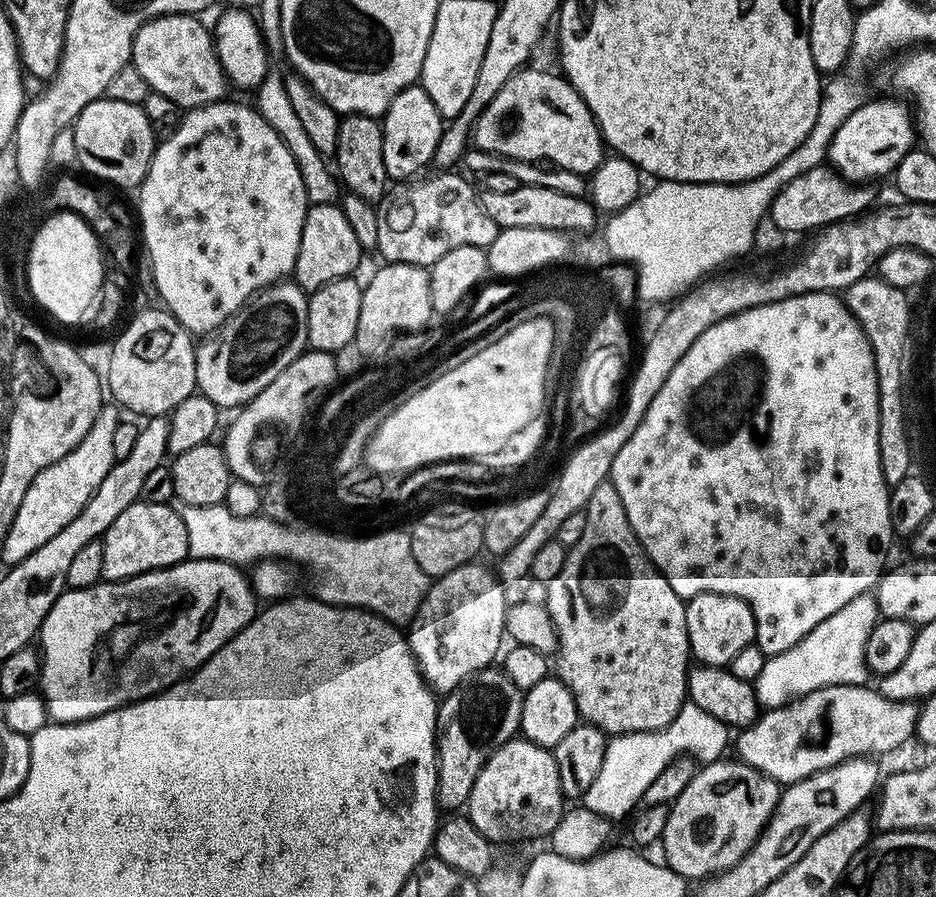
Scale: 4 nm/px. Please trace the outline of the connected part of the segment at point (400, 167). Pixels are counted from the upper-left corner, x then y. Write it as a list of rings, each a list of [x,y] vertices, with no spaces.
[[[419,83],[411,84],[398,94],[398,98],[394,98],[394,102],[390,102],[382,123],[382,159],[386,162],[389,181],[408,182],[419,177],[423,173],[420,171],[435,161],[438,142],[446,127],[445,117],[438,114],[438,106],[430,102],[430,94],[426,94]]]

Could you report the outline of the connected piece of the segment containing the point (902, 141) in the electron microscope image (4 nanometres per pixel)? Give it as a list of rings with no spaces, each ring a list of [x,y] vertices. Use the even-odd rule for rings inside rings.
[[[865,99],[864,104],[858,106],[858,110],[854,110],[854,114],[850,114],[850,118],[846,118],[846,122],[842,122],[842,126],[838,126],[838,134],[834,134],[834,138],[830,142],[826,160],[831,167],[847,177],[849,181],[872,182],[868,180],[874,179],[875,176],[884,176],[887,172],[888,175],[895,173],[898,162],[902,162],[904,155],[911,152],[917,143],[918,133],[914,123],[913,109],[903,99],[895,99]]]

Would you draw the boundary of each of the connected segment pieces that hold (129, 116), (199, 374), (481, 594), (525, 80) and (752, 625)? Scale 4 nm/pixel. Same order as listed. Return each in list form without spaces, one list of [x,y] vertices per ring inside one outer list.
[[[107,98],[87,104],[82,114],[78,114],[70,135],[81,166],[90,175],[100,180],[109,180],[120,188],[135,189],[144,181],[158,143],[158,137],[152,131],[152,124],[141,105],[114,102]]]
[[[277,282],[256,293],[215,332],[205,335],[204,340],[195,345],[196,350],[196,386],[198,392],[216,404],[220,410],[239,409],[251,402],[290,362],[304,355],[309,347],[307,338],[307,304],[309,293],[301,290],[295,282]]]
[[[469,562],[450,570],[450,574],[431,581],[430,587],[416,616],[406,628],[406,639],[412,657],[420,668],[420,674],[429,688],[436,694],[454,691],[463,680],[468,680],[493,663],[492,660],[501,651],[500,643],[506,640],[505,620],[510,600],[504,597],[505,585],[498,579],[497,573],[483,568],[480,562]]]
[[[525,66],[508,79],[506,86],[494,94],[494,98],[480,111],[476,125],[472,128],[471,143],[483,152],[496,152],[508,159],[544,162],[564,168],[566,171],[591,174],[606,159],[606,145],[600,134],[596,119],[590,114],[586,102],[574,90],[574,86],[563,75],[555,71],[543,72],[540,68]]]
[[[703,592],[685,603],[688,651],[697,665],[709,668],[728,668],[741,650],[756,639],[756,623],[750,606],[742,598],[730,594]]]

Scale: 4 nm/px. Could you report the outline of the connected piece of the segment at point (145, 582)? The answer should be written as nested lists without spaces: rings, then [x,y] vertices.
[[[185,558],[179,564],[169,568],[159,568],[153,572],[143,572],[129,580],[115,582],[101,582],[93,584],[91,588],[74,588],[65,590],[54,602],[50,614],[42,622],[38,633],[38,651],[40,653],[40,675],[38,677],[38,691],[44,698],[44,705],[49,717],[61,724],[77,724],[80,720],[89,720],[95,716],[106,714],[110,710],[120,708],[123,704],[133,704],[136,700],[145,700],[147,696],[157,696],[164,692],[171,684],[184,679],[185,676],[196,671],[217,652],[232,636],[236,636],[256,617],[258,611],[258,597],[252,590],[252,581],[246,575],[243,567],[228,564],[225,560],[193,560]]]

